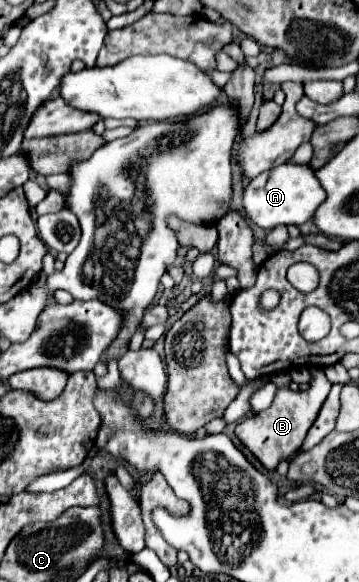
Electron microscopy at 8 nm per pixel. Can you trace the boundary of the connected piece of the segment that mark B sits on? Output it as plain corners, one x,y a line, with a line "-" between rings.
312,370
313,380
308,390
293,391
289,388
291,384
291,376
289,372
277,372
273,376
273,384
277,386
277,394
271,402
271,406
259,414
253,414
251,418
243,418
237,428
235,434
241,440
241,444
269,470
275,472
279,462
283,460
291,460
299,448
301,442
305,440
309,428
313,426
323,402
327,398
332,384
327,379
323,370

